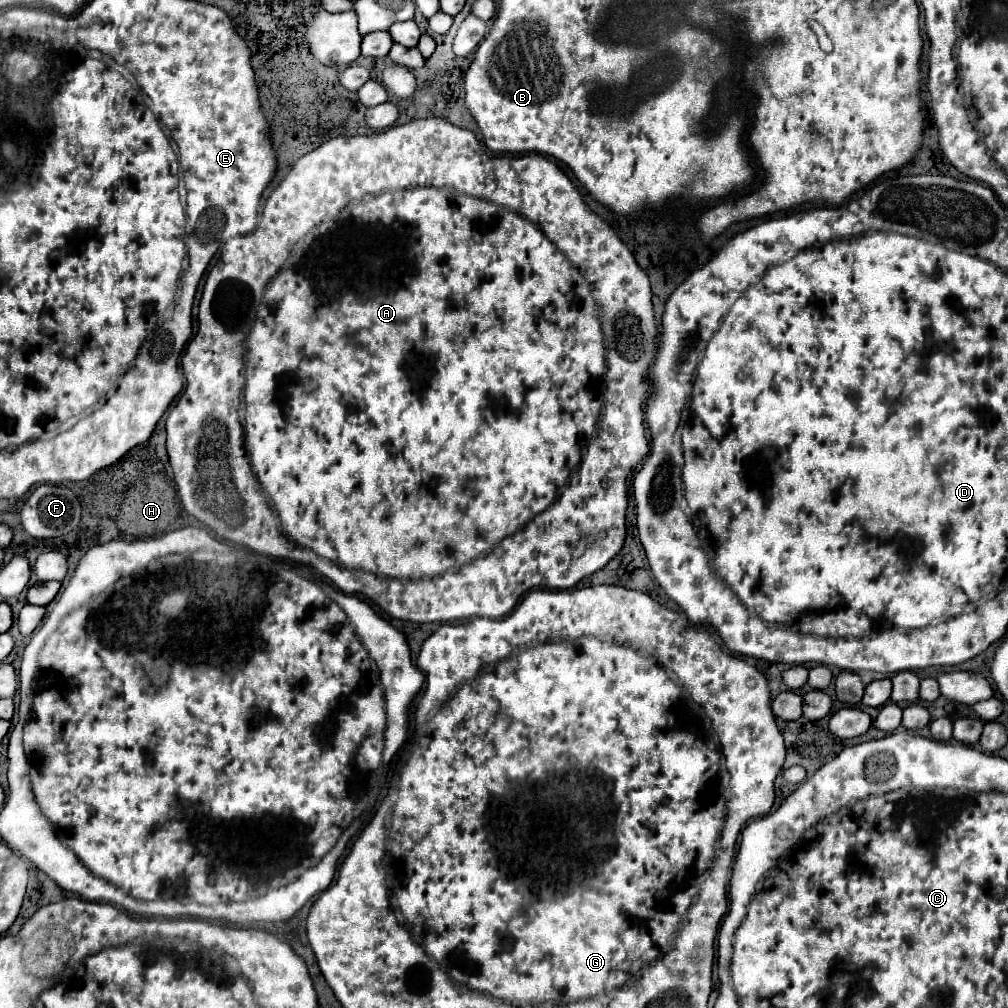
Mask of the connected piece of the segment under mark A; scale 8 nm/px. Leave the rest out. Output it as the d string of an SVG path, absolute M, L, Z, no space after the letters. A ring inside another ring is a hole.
M424 118L424 120L412 120L404 126L388 128L382 134L330 138L320 148L304 154L288 172L288 176L282 180L282 184L270 194L262 212L262 222L258 222L256 232L240 238L232 238L222 246L220 260L214 264L204 284L200 314L198 314L198 332L194 334L194 338L186 348L186 354L182 356L186 388L180 394L176 406L172 408L166 420L166 432L168 432L166 446L168 446L170 466L174 470L174 480L180 492L182 506L190 516L198 520L200 523L198 528L208 530L214 538L228 544L230 546L228 550L250 549L274 558L288 558L288 560L312 564L316 570L328 576L342 592L362 594L374 600L388 616L398 620L454 622L454 620L470 620L480 616L500 618L500 616L506 616L518 604L524 592L536 586L566 590L578 584L584 576L590 576L596 570L604 568L618 554L626 538L626 524L624 524L628 508L626 479L632 466L636 468L640 460L644 460L648 454L648 440L646 440L646 428L644 428L644 402L648 398L650 386L646 382L646 374L656 354L656 344L654 344L656 324L654 324L652 292L650 292L648 276L636 264L628 246L622 244L622 240L614 234L610 224L604 222L600 216L596 216L584 204L576 186L554 162L550 162L540 154L488 156L486 152L488 150L478 142L474 132L452 126L442 118ZM304 237L306 241L304 252L310 252L310 256L306 256L306 272L310 276L312 290L308 286L302 288L302 274L296 274L286 268L280 270L286 258L290 256L292 246L298 240L302 238L304 240ZM262 298L270 308L264 320L256 318L254 314L258 312ZM604 342L608 348L606 390L604 390ZM228 410L230 410L230 422L228 426L224 426L222 418L228 414ZM210 422L216 422L222 426L222 434L214 434L214 438L218 438L214 444L200 442L200 436L204 436L204 428Z

